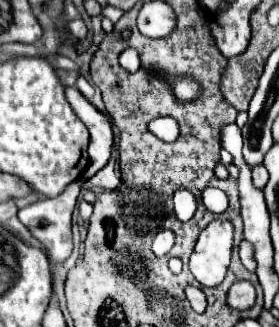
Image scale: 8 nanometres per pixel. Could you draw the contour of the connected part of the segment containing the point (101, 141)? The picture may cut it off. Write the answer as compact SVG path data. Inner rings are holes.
M66 86L66 100L70 102L74 114L86 124L86 128L90 132L90 148L88 148L90 164L84 172L84 178L92 178L110 160L110 152L112 152L112 144L114 144L112 124L106 118L106 114L96 110L96 106L82 96L82 92L78 88Z

